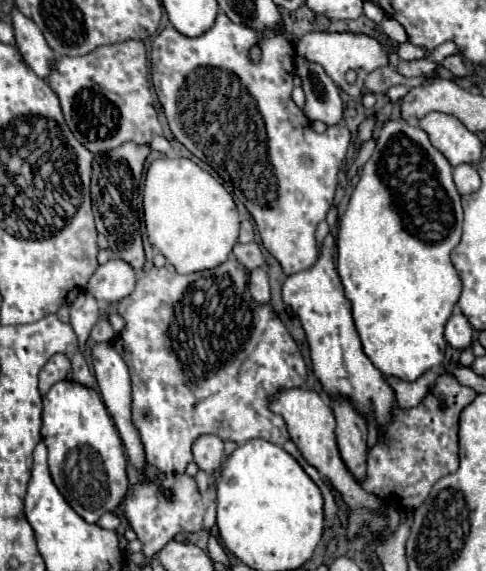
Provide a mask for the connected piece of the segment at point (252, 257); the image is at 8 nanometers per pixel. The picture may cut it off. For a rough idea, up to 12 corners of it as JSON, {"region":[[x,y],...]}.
{"region":[[256,242],[236,244],[234,256],[248,270],[264,264]]}

